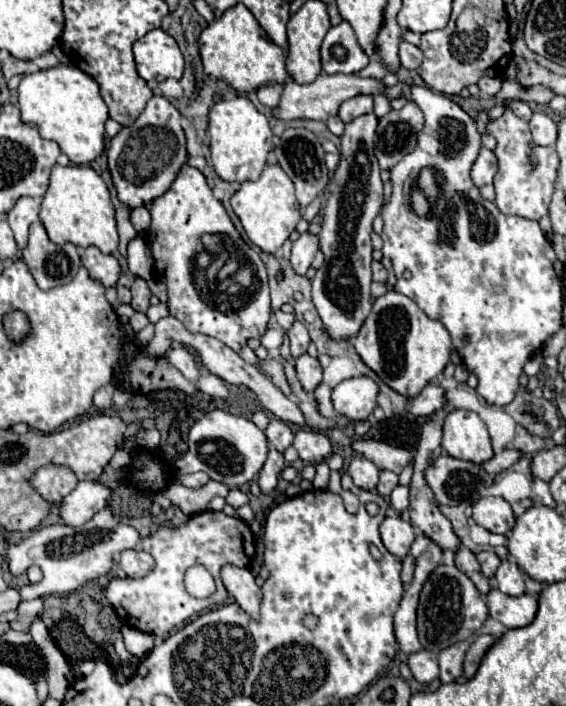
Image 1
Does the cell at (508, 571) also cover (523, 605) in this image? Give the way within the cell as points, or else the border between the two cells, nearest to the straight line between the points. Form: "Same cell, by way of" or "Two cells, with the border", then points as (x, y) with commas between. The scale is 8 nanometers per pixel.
Two cells, with the border (493, 585), (495, 587), (498, 587), (498, 590), (500, 590), (500, 592), (508, 594), (508, 596), (518, 597), (527, 594)

